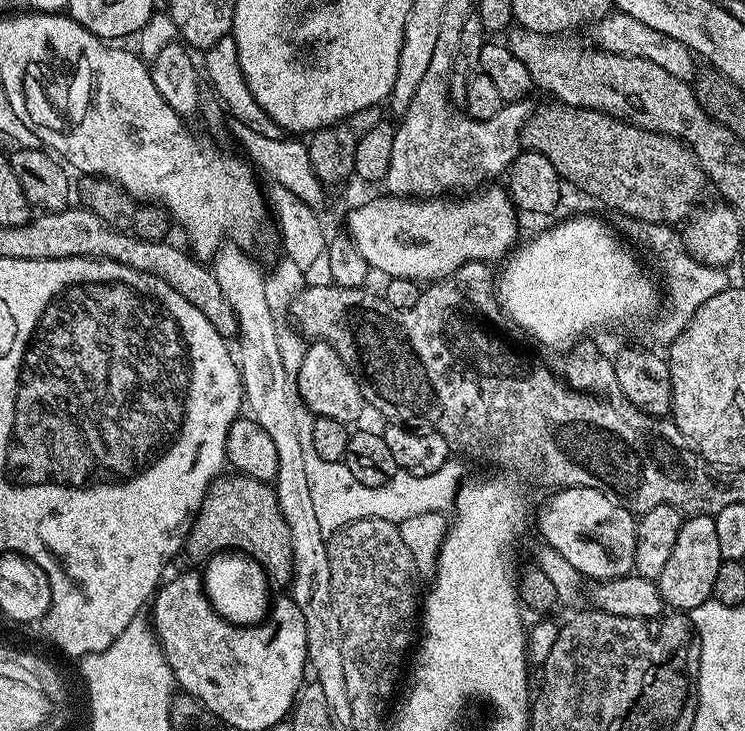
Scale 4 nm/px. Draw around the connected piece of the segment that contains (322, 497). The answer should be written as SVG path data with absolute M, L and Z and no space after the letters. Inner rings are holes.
M304 422L299 427L302 438L302 458L306 458L306 482L310 482L310 499L314 502L314 515L318 518L318 526L325 534L337 532L340 528L354 523L355 520L365 520L366 518L382 518L386 522L399 526L406 518L415 518L418 514L447 513L455 505L456 491L460 489L466 479L464 468L460 465L463 463L459 459L449 458L445 464L438 466L438 470L434 470L434 474L419 476L413 472L398 470L394 474L394 478L390 478L390 482L386 482L382 486L373 488L362 486L362 482L358 482L358 478L354 478L354 474L350 474L350 470L343 462L326 462L326 458L322 458L314 450L311 423Z

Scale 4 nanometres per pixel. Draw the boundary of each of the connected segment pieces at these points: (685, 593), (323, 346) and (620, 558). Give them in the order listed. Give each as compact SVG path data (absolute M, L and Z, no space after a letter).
M689 516L678 530L678 539L670 553L670 562L662 569L658 581L665 605L672 610L700 608L712 599L714 578L718 575L721 557L715 516Z
M312 342L307 346L309 348L300 360L300 369L294 372L294 388L299 399L300 396L304 399L304 404L313 412L313 417L337 420L345 426L352 426L364 408L364 396L360 393L361 381L352 377L351 370L347 368L349 365L331 344Z
M562 488L551 493L553 496L540 508L539 535L551 548L558 550L574 570L578 570L581 577L589 581L599 582L613 580L629 575L636 566L636 525L637 517L618 506L606 494L589 488Z

